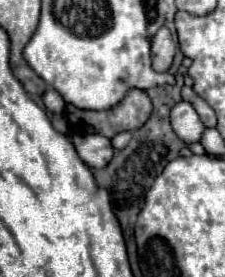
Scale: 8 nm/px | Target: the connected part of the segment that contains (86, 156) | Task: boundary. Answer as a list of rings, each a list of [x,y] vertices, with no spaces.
[[[77,134],[73,136],[73,144],[77,148],[79,158],[89,168],[105,168],[113,158],[111,140],[101,134]]]

